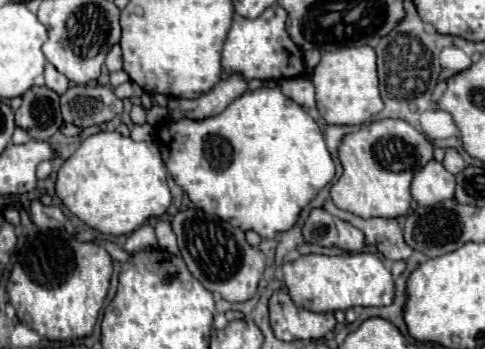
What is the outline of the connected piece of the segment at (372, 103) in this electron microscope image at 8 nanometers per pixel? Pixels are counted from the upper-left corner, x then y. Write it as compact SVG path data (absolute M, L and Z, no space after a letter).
M350 46L338 48L336 52L323 52L318 66L314 68L312 84L316 88L316 108L326 124L364 124L384 108L378 92L376 52L370 46Z

